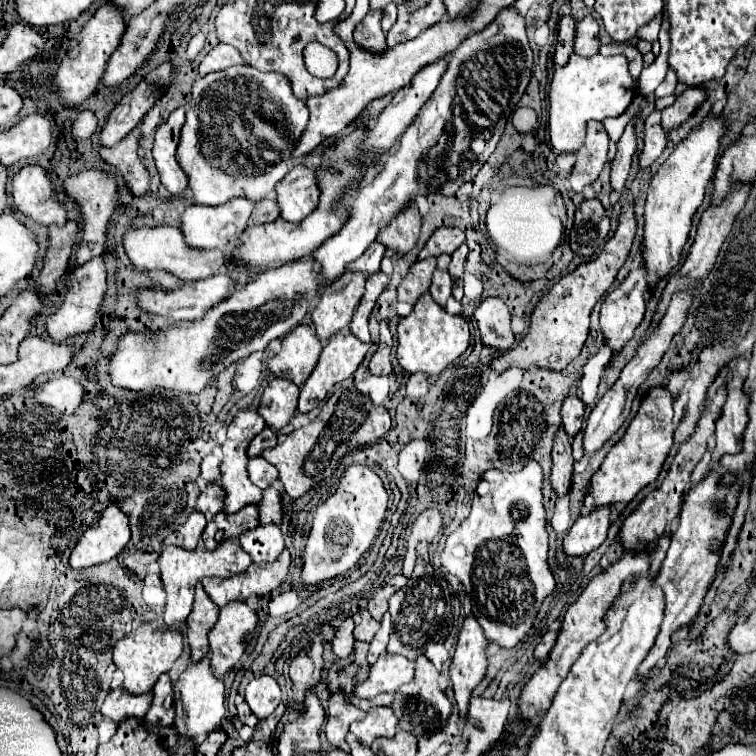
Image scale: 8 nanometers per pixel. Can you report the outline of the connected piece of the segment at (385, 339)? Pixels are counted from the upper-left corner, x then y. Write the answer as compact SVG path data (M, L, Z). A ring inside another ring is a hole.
M380 322L380 344L378 350L374 352L372 360L370 360L370 372L376 376L384 376L392 372L392 364L390 364L390 350L392 350L392 334L388 330L388 322Z

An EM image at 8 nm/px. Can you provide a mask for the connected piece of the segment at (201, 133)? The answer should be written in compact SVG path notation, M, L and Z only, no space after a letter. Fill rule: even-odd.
M232 66L196 80L176 150L178 164L186 172L188 186L194 192L194 202L218 206L232 198L262 200L286 176L288 160L306 122L306 104L292 94L290 82L280 74L264 74L252 66ZM264 114L268 114L268 120ZM242 124L258 140L266 142L266 146L250 146L246 158L252 162L242 162Z

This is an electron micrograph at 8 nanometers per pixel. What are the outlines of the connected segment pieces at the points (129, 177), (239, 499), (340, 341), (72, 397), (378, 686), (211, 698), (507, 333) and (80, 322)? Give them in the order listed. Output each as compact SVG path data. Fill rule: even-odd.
M134 128L116 146L100 148L100 158L122 172L126 186L134 196L142 196L150 184L150 174L144 168L142 158L136 152L138 150L138 136L140 136L140 128Z
M248 406L246 410L240 410L236 412L232 424L228 426L228 438L222 446L224 450L224 460L222 460L222 466L220 466L220 472L222 472L222 488L226 490L226 502L224 502L224 512L228 514L234 514L238 512L240 508L244 508L246 504L260 504L262 500L262 490L258 486L254 486L248 478L248 470L246 470L246 464L248 464L248 456L246 456L246 448L250 444L250 440L262 432L266 426L266 422L262 420L262 416L258 414L256 408Z
M350 332L334 334L330 342L324 346L314 372L300 390L298 410L310 412L326 398L326 394L332 390L334 384L352 376L360 366L360 362L364 360L368 348L370 344L362 344Z
M58 376L54 380L44 382L36 388L36 402L42 406L50 406L62 414L74 414L76 406L80 406L84 396L84 388L78 380L68 376Z
M382 652L376 664L370 666L368 678L354 686L354 696L358 698L374 698L382 692L396 692L402 684L414 678L414 664L396 654Z
M206 654L200 662L186 668L180 678L174 682L174 706L176 706L176 718L174 726L180 734L190 736L196 740L196 744L202 744L202 740L220 726L224 714L226 714L226 688L220 678L212 674L210 668L210 654Z
M486 298L474 310L478 320L480 340L484 346L496 348L500 352L510 350L514 344L514 334L510 330L510 310L500 298Z
M98 256L84 266L76 266L68 276L66 276L66 292L64 292L64 302L62 306L52 312L46 318L46 332L54 342L62 342L70 336L90 332L102 316L98 314L98 304L104 300L106 294L106 268L104 268L104 258Z

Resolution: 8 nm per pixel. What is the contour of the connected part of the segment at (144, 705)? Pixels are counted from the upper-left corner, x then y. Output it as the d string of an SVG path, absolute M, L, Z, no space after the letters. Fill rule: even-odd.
M122 686L120 688L112 688L102 704L102 714L110 720L114 720L116 724L126 720L128 716L134 716L138 720L142 720L142 716L146 716L148 708L152 704L152 692L144 692L142 696L130 696Z

